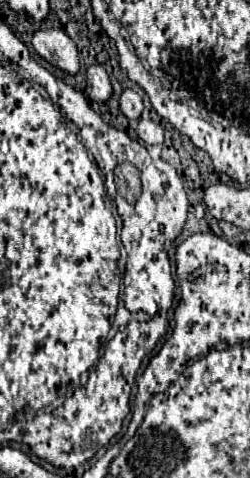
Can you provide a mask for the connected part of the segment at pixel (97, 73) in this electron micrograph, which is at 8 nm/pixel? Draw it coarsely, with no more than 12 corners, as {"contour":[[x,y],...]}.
{"contour":[[101,65],[87,69],[87,97],[103,103],[113,95]]}

